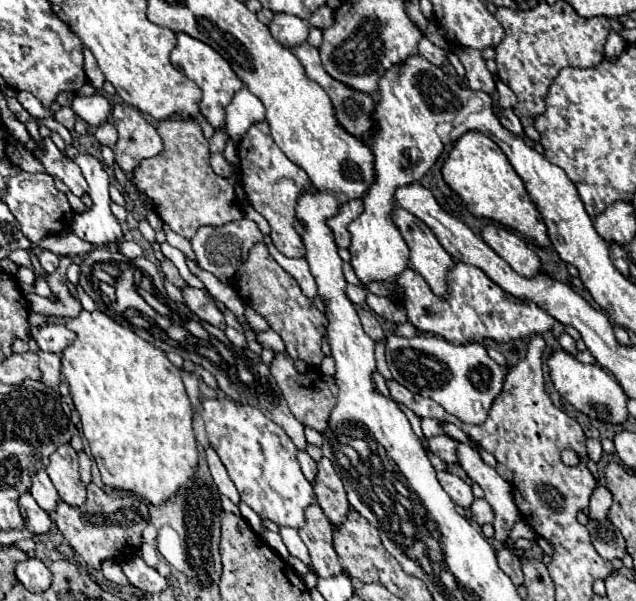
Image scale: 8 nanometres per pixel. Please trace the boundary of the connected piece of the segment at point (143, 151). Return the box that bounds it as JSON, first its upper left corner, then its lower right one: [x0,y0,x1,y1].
[111,105,163,175]

